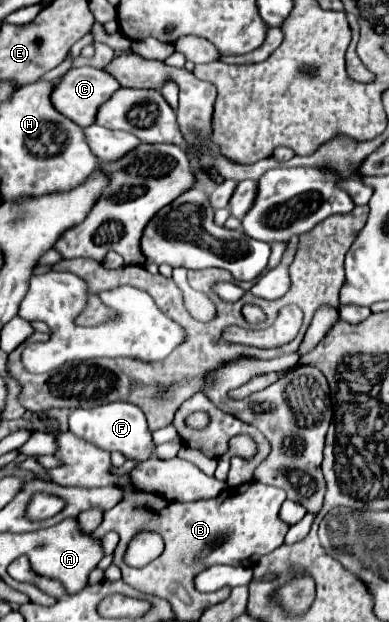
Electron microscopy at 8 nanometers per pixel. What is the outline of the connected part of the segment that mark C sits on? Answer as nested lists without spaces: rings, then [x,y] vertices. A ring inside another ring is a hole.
[[[83,66],[83,68],[71,68],[61,78],[61,82],[55,86],[51,98],[53,98],[53,106],[61,114],[65,114],[75,124],[85,128],[85,126],[91,126],[95,122],[95,114],[97,114],[99,106],[103,102],[107,102],[107,98],[111,98],[111,94],[117,92],[119,88],[121,88],[119,82],[107,70],[99,70],[99,68],[93,68],[93,66]]]

